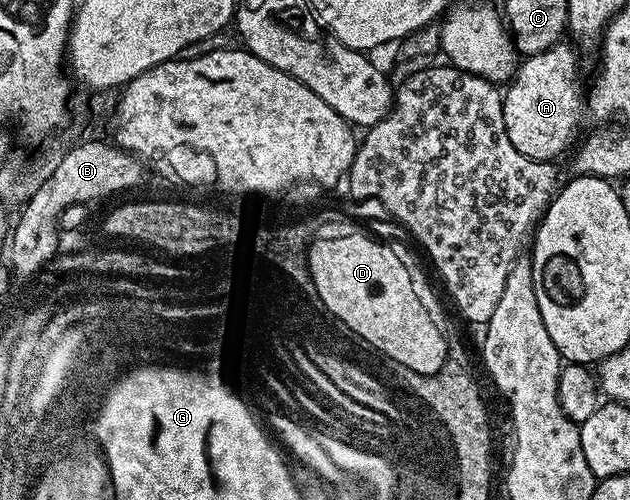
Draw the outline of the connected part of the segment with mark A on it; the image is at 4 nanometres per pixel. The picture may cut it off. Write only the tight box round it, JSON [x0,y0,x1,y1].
[503,40,585,162]

